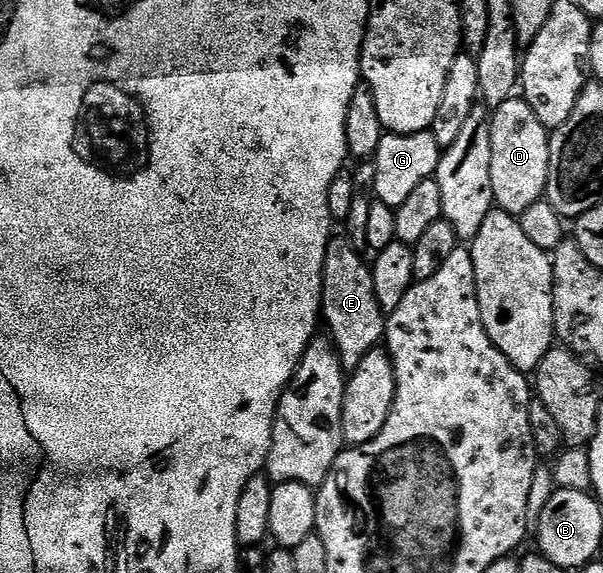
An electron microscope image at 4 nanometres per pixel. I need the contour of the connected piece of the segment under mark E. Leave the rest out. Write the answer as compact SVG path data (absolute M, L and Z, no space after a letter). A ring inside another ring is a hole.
M334 236L327 247L327 255L323 259L323 283L321 284L321 317L327 328L328 336L333 339L333 346L341 360L342 367L347 371L355 370L363 359L382 344L385 336L386 314L379 307L379 299L375 299L375 283L373 270L368 260L361 258L361 253L348 236Z

